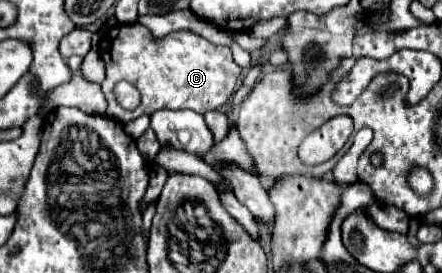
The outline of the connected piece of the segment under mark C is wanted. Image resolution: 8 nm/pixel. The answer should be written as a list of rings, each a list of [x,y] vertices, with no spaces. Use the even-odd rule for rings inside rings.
[[[141,23],[107,29],[99,53],[107,65],[107,79],[101,89],[109,99],[111,85],[121,79],[135,85],[141,93],[141,105],[135,111],[125,111],[125,121],[121,123],[129,123],[143,113],[151,115],[157,109],[193,109],[201,115],[213,111],[229,101],[241,73],[229,47],[213,45],[191,31],[173,31],[157,41]]]

